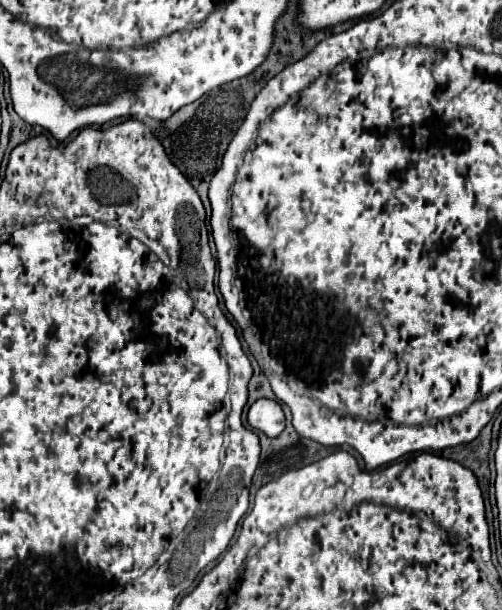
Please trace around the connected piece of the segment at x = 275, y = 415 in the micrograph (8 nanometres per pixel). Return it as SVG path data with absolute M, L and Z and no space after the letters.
M257 399L249 407L247 421L253 429L263 431L267 437L277 437L285 429L285 415L277 401L273 399Z

